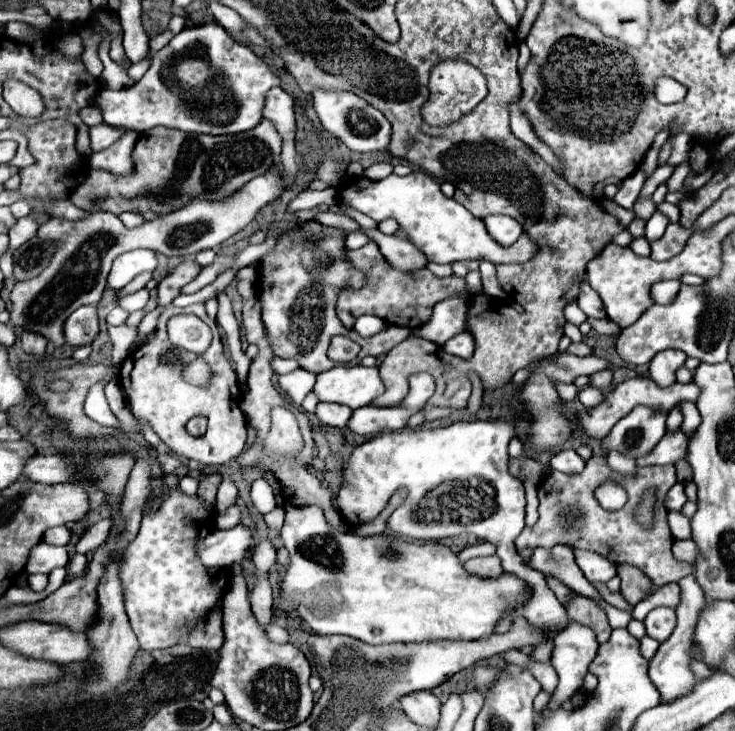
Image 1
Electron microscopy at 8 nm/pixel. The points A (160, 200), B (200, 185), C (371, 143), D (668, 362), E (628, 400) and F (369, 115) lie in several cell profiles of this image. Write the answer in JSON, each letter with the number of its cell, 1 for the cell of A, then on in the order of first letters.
{"A":1,"B":1,"C":2,"D":3,"E":4,"F":2}

